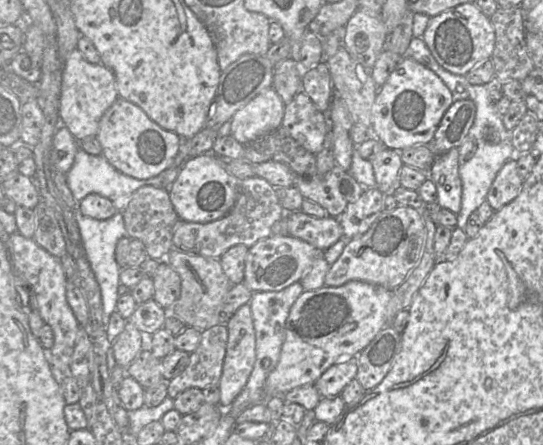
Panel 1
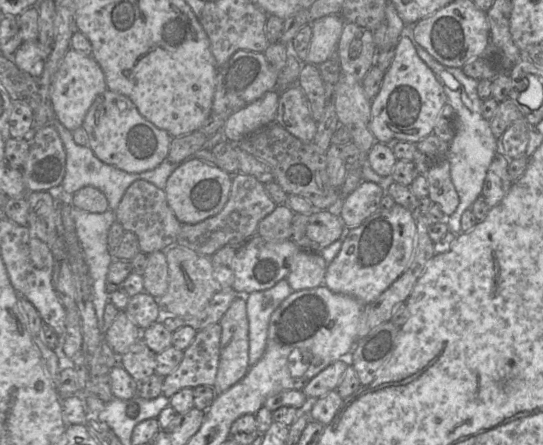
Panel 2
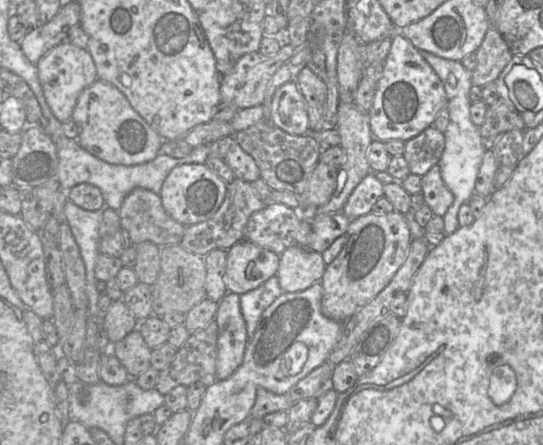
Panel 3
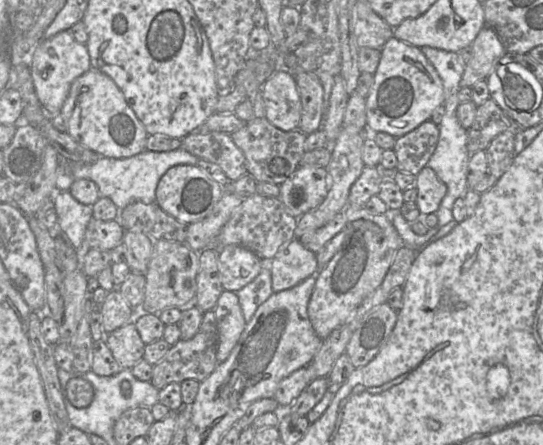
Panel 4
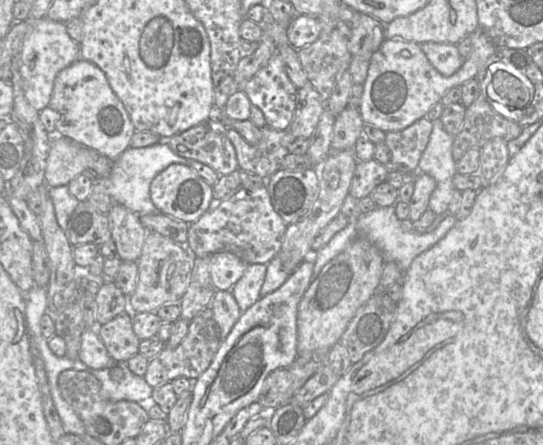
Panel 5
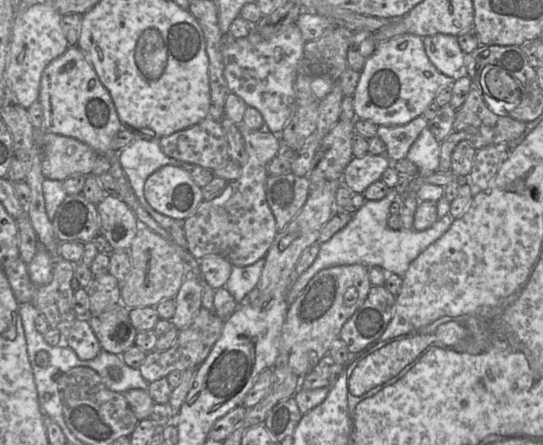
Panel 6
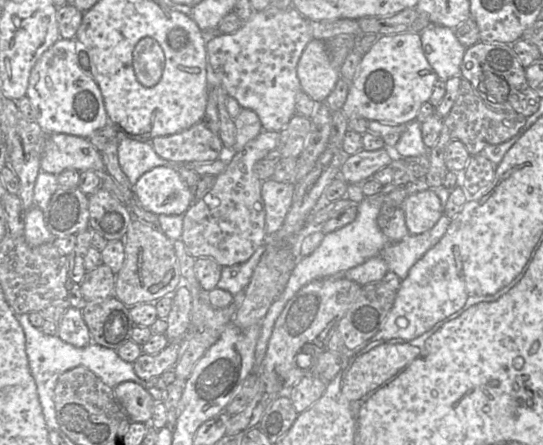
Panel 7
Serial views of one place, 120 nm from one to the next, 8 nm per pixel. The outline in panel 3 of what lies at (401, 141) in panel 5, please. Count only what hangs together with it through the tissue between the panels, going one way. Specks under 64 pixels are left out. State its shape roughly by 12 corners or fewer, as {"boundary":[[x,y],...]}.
{"boundary":[[433,125],[406,141],[410,173],[438,165],[444,134]]}

